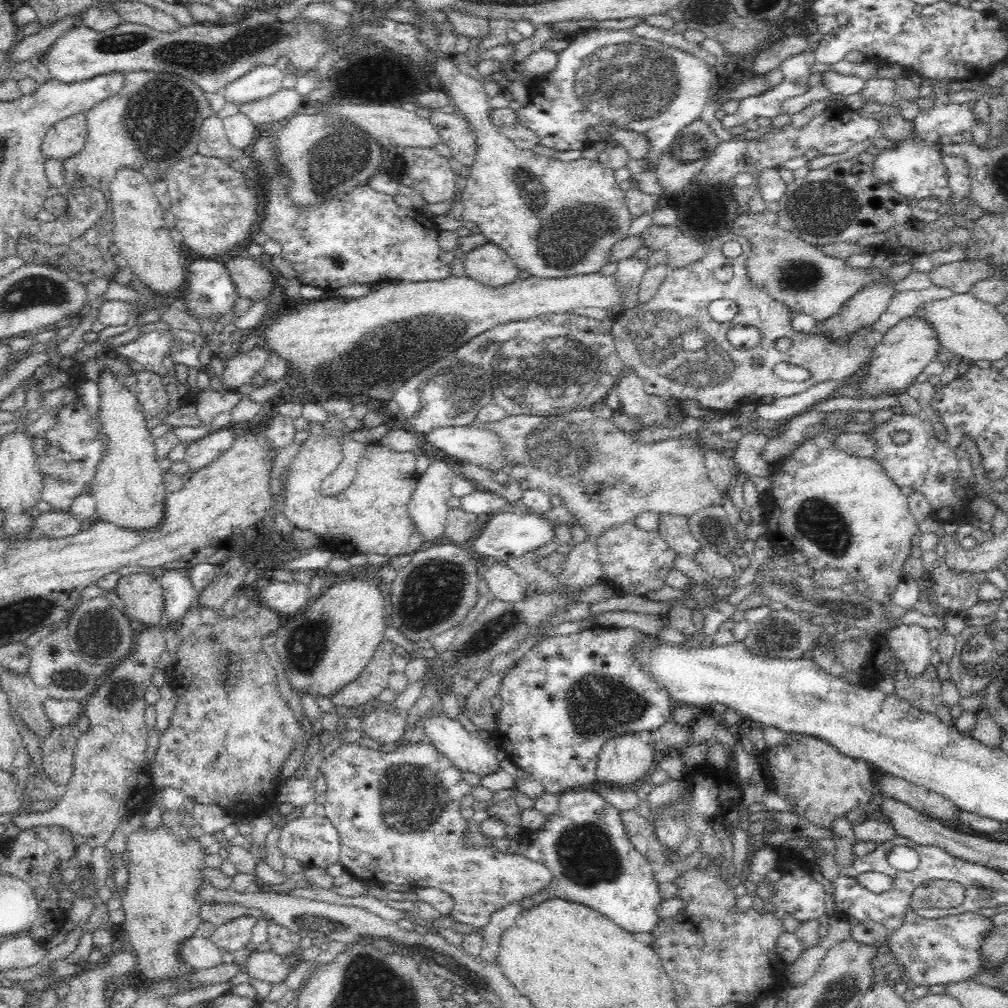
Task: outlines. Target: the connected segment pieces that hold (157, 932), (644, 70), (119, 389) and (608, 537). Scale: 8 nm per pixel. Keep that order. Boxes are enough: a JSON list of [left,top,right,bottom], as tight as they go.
[[122,821,206,993],[517,29,714,172],[91,369,168,532],[595,520,677,595]]

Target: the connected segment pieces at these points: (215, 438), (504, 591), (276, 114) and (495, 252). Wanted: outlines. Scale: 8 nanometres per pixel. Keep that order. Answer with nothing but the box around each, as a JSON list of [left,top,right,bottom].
[[183,426,235,472],[480,561,526,602],[238,88,306,130],[463,240,519,288]]

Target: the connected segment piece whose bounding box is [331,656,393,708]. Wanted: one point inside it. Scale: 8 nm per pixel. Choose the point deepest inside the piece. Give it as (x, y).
(373, 680)

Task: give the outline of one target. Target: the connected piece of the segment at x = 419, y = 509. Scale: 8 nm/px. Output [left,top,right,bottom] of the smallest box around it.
[408,457,459,546]

